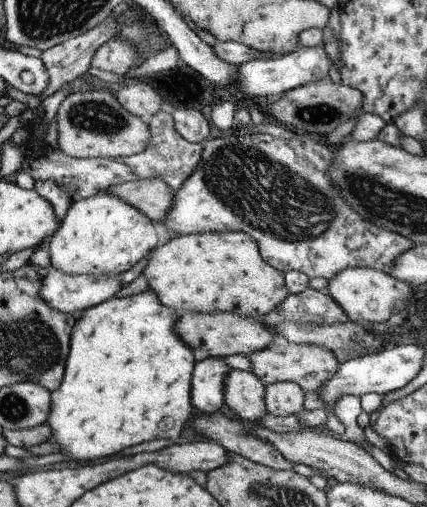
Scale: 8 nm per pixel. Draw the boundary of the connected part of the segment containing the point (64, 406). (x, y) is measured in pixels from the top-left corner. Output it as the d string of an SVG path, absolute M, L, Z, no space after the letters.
M150 288L138 294L128 295L126 297L110 298L101 304L81 311L81 316L77 318L76 323L71 331L71 344L65 367L65 374L62 385L51 392L51 412L49 419L46 421L51 427L51 439L49 441L56 442L61 446L60 453L68 455L65 464L84 465L95 463L109 459L114 453L120 453L126 447L138 445L143 441L152 441L153 439L169 439L177 442L182 433L182 429L186 427L186 423L194 414L194 407L191 400L191 379L193 369L195 368L196 359L194 358L194 350L179 336L177 332L177 321L180 313L175 309L166 307Z

